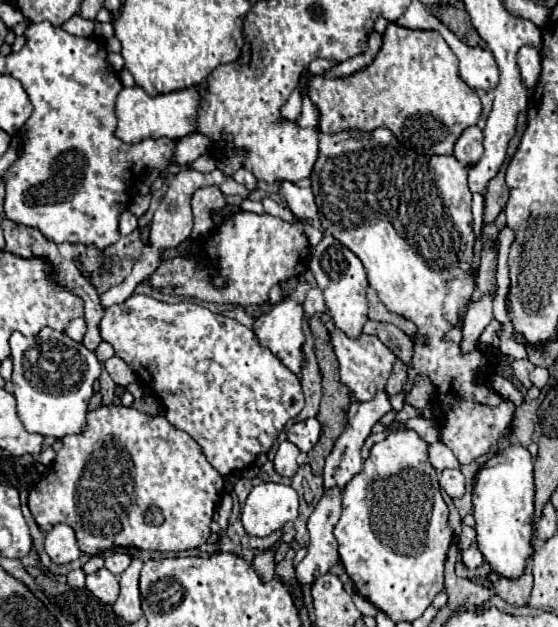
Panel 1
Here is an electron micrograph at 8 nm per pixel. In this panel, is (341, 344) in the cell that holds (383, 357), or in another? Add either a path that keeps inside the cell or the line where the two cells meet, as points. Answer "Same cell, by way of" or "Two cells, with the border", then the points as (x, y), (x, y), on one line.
Same cell, by way of (385, 359), (381, 366), (356, 349)

